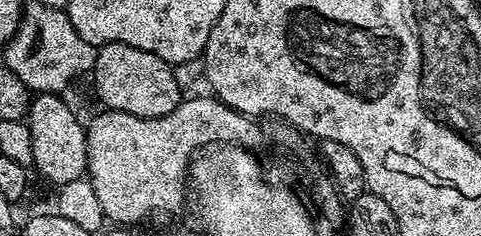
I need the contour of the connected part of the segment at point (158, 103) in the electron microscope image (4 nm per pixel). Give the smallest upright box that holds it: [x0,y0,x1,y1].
[92,42,184,118]

